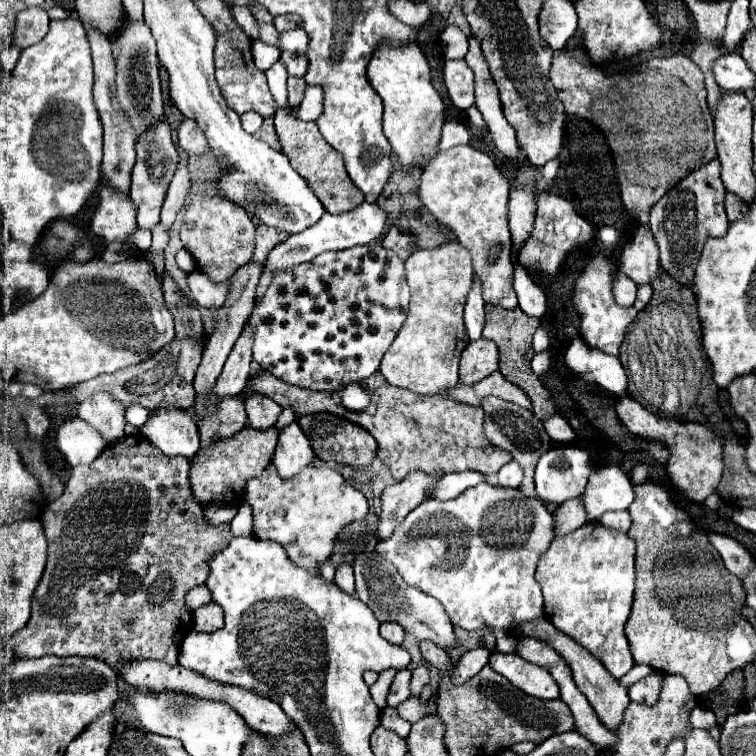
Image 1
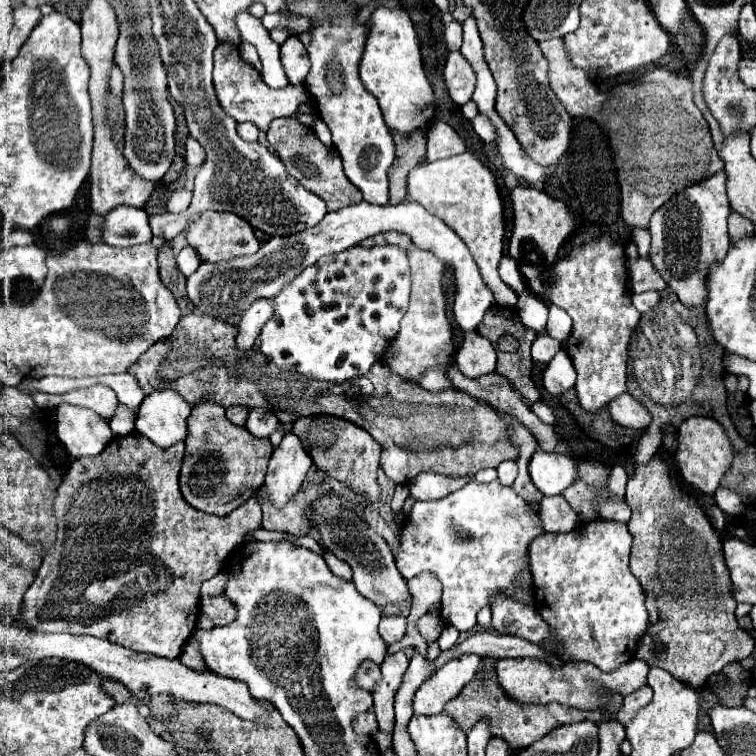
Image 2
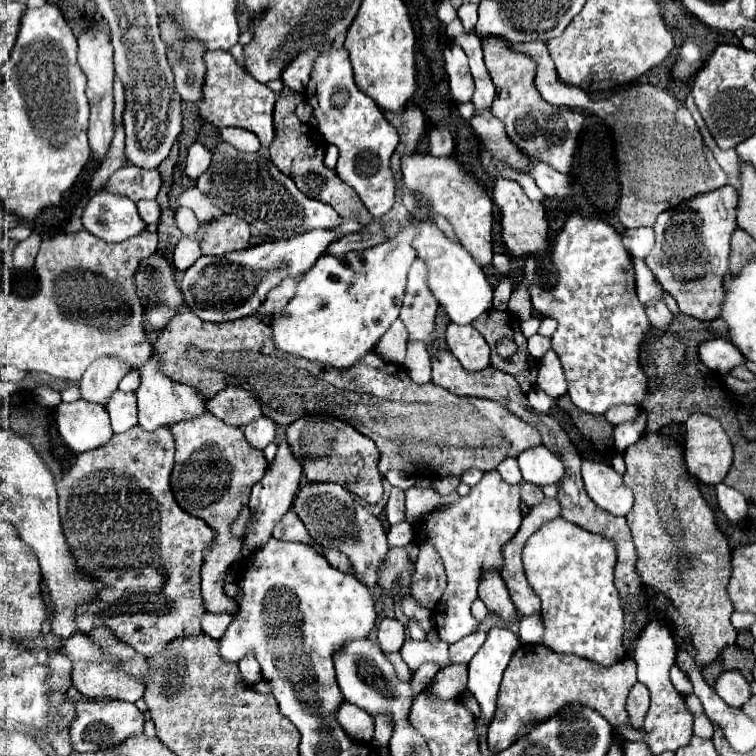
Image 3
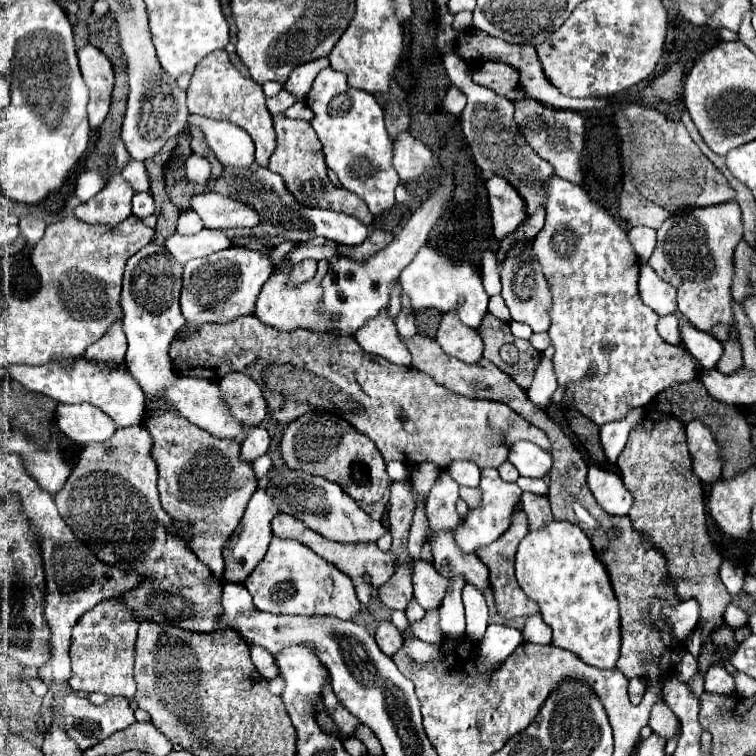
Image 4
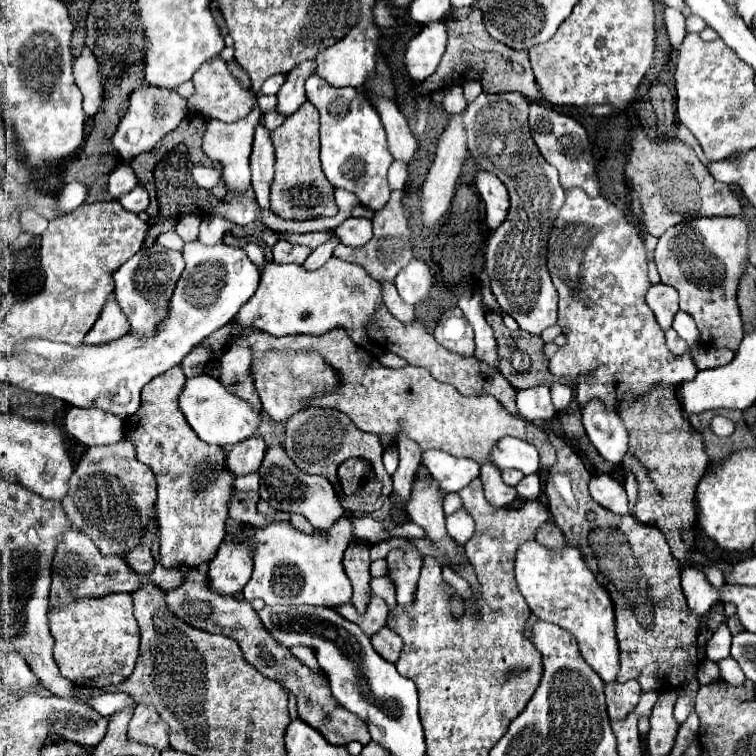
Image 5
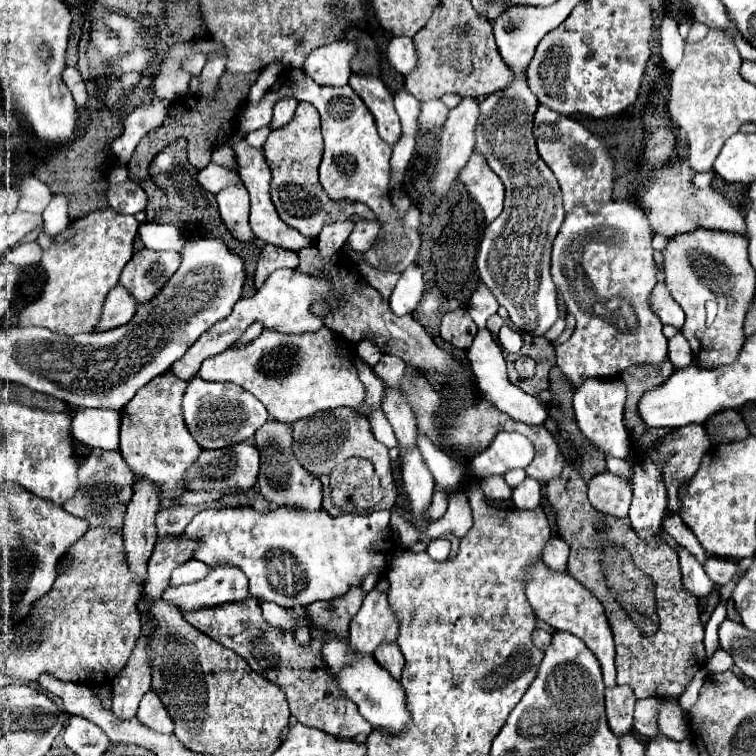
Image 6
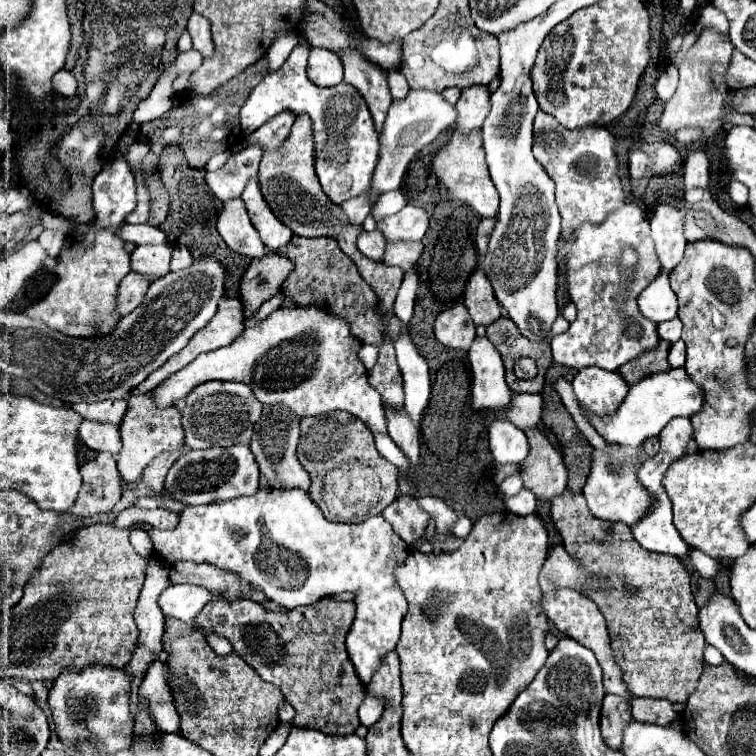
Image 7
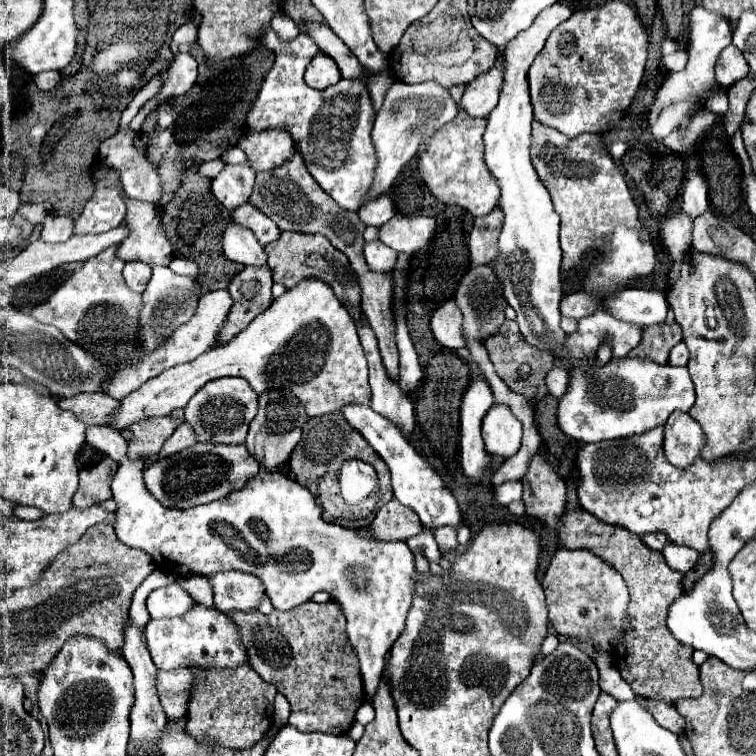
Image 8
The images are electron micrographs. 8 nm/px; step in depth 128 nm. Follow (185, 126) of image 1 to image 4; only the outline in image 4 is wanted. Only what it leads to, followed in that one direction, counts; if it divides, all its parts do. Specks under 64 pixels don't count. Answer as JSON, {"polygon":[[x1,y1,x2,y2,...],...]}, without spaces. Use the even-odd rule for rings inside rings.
{"polygon":[[192,152,190,158,186,160,186,176,192,182,206,184,208,178,210,178,210,162,208,162,208,158,198,156,198,154]]}

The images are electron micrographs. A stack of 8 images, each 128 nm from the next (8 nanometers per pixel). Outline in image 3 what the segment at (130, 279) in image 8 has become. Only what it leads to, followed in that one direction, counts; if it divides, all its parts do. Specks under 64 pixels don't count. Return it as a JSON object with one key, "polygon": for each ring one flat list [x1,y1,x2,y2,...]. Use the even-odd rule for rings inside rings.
{"polygon":[[100,358,96,360,80,380,80,394,84,400,102,404,110,400,112,392,118,388,118,382,124,378,124,374,130,372,130,366,116,358]]}

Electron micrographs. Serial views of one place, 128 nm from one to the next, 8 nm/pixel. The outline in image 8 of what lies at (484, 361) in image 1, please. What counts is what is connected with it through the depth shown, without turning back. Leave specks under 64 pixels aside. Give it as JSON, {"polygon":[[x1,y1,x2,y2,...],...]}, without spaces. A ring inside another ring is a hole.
{"polygon":[[448,300,432,314,430,328,434,332,434,338,442,346,452,348,452,350,466,346,466,338,462,332,462,312,458,310,454,300]]}

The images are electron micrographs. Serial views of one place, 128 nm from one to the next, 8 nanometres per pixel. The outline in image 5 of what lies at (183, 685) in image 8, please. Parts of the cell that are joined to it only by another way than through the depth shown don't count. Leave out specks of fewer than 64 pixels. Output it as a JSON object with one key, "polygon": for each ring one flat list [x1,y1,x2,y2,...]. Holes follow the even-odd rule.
{"polygon":[[140,704,128,724,128,740,164,750,168,748,168,728,156,710]]}

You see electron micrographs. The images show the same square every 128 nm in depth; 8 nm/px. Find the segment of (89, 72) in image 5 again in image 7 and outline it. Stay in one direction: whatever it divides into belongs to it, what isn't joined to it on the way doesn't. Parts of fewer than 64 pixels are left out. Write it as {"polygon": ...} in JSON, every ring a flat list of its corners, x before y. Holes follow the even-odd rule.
{"polygon":[[60,70,54,74,52,78,54,82,54,90,62,96,76,96,76,78,72,76,72,72,68,70]]}

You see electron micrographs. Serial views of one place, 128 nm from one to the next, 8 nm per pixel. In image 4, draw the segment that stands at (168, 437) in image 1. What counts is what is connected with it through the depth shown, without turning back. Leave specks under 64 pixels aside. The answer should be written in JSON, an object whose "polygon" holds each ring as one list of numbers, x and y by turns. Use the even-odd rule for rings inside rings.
{"polygon":[[148,244,136,252,124,272,122,282,122,308,124,308,124,332,128,338,126,368,140,384,146,396,146,414,164,404,164,410,176,410,182,418,196,424,198,428,222,438,240,438,244,426,228,412,220,398,218,384,204,378,182,378,172,370,169,357,170,342,176,330,184,324,180,312,180,286,182,286,182,266,170,256,170,252,158,244]]}

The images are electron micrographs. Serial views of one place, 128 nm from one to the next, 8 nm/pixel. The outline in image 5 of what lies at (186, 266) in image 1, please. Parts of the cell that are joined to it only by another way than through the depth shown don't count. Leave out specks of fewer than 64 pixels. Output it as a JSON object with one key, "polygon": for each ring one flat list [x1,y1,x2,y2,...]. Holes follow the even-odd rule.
{"polygon":[[218,217,204,218,202,225,202,233,200,233,200,240,204,245,220,244,226,236,226,232,232,230,232,222,228,220,220,220],[170,230,170,232,164,232,158,236,158,244,164,246,164,248,172,248,172,250,180,250,184,248,184,240,176,234,176,230]]}

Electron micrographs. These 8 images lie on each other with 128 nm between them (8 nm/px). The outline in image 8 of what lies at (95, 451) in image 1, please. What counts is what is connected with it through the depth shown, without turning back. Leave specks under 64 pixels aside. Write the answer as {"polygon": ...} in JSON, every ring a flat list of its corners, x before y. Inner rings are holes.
{"polygon":[[88,426,86,442,92,444,102,454,108,454,112,460,120,462,118,472,112,480,112,494,114,500,118,502,118,510,116,510,118,520,114,524,116,536,124,544,148,552,154,558,158,570,168,572,172,576,188,576,188,574,210,576,214,572,224,572,224,570,240,570,240,572,254,574,264,584,264,590,270,596,272,606,276,610,292,610,308,602,316,592,328,592,332,600,336,600,344,608,348,620,346,626,348,642,360,660,362,684,364,684,366,698,370,700,370,696,376,692,380,684,380,676,386,664,386,654,390,652,392,644,404,630,404,620,414,596,412,576,416,566,414,566,414,554,406,542,400,540,384,542,372,536,364,536,360,534,360,530,342,528,340,524,326,524,308,488,300,486,296,480,280,472,268,472,268,470,260,470,260,474,252,478,246,488,242,488,240,492,232,492,232,496,226,496,224,500,216,500,212,504,196,506,188,510,164,508,144,488,144,480,142,480,144,460,130,460,126,456,126,440,116,428]]}

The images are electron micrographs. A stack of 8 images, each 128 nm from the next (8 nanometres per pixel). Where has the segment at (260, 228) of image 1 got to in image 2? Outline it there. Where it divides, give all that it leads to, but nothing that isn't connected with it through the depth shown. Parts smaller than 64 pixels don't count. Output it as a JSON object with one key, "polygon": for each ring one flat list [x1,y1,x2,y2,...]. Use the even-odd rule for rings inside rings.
{"polygon":[[204,400,192,408,188,418,188,438,186,454,180,472,180,488,184,500,196,510,210,514,230,514,254,496,256,486,262,486,268,460,272,456,270,440,256,440,244,426,234,426,226,414,224,406]]}

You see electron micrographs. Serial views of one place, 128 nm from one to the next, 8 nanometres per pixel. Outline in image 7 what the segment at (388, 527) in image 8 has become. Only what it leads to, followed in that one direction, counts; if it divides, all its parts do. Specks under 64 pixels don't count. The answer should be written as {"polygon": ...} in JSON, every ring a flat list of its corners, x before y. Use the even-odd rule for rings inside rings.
{"polygon":[[398,496,382,516,392,524,394,532,410,546,418,548,424,536,424,528,428,526,428,514,418,506,416,498]]}

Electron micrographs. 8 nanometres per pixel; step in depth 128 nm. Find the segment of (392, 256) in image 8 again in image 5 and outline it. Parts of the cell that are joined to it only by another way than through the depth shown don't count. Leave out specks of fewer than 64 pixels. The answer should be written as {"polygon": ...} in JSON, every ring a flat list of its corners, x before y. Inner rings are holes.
{"polygon":[[346,218,334,232,342,244,360,248,372,238,372,222,368,218]]}

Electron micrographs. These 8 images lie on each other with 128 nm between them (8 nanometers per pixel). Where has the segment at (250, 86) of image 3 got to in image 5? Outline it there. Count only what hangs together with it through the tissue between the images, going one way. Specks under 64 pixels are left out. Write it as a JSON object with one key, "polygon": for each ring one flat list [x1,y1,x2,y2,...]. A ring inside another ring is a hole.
{"polygon":[[218,54,212,56,196,70,196,74,192,76,192,82,194,82,194,92,188,100,188,106,194,114,200,114,200,116,212,116,216,120,240,120,248,116,258,102,256,92,240,86,240,82,230,74,226,62],[256,124,254,130,254,148,250,156,252,168,252,186,256,192,256,200,262,208,270,208,270,184,274,176,274,146,270,140,270,132,264,124]]}

